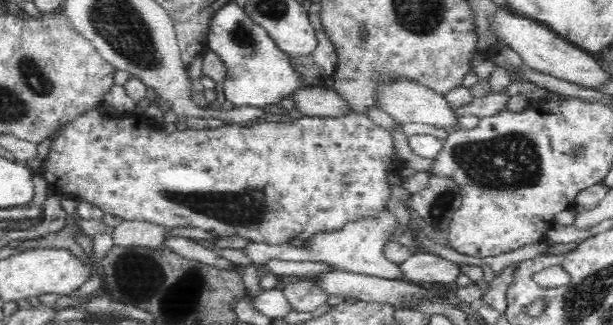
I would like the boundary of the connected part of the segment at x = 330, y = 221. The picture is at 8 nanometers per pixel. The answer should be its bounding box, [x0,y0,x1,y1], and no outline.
[41,106,402,245]

